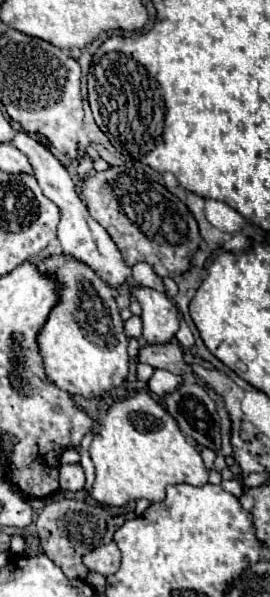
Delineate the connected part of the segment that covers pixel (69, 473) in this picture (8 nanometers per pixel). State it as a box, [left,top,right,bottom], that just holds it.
[60,464,84,492]

